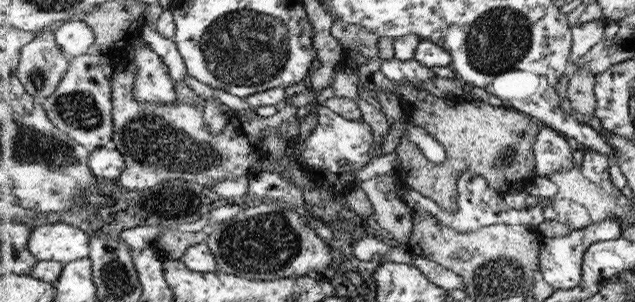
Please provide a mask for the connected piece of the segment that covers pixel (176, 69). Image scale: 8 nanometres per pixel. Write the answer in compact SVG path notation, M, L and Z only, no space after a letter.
M146 25L142 39L148 41L148 43L152 45L152 49L163 57L165 62L169 65L170 74L173 79L184 81L186 76L192 76L191 73L189 73L185 57L179 50L175 39L164 37L162 33L159 33L158 30L154 29L154 27L150 27L150 25Z

